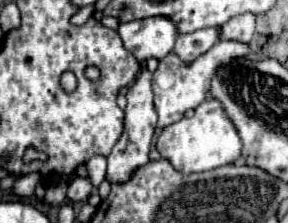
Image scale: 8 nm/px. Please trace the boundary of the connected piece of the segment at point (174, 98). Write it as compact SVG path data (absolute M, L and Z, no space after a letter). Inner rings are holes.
M217 42L209 52L201 54L195 62L185 64L175 54L167 54L163 60L159 60L159 66L153 74L153 94L155 94L155 110L159 114L157 126L165 128L177 120L183 118L187 110L197 108L205 98L209 98L209 84L215 74L215 70L223 64L229 64L233 60L245 58L249 54L249 46L241 42Z

